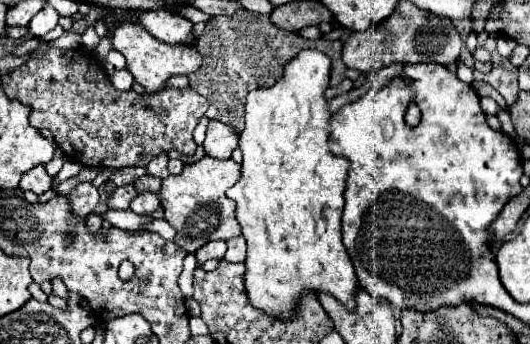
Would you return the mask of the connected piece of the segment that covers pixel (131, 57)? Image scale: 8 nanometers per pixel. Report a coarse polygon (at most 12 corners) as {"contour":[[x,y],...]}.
{"contour":[[141,24],[113,32],[113,48],[149,94],[201,68],[193,46],[167,46]]}

